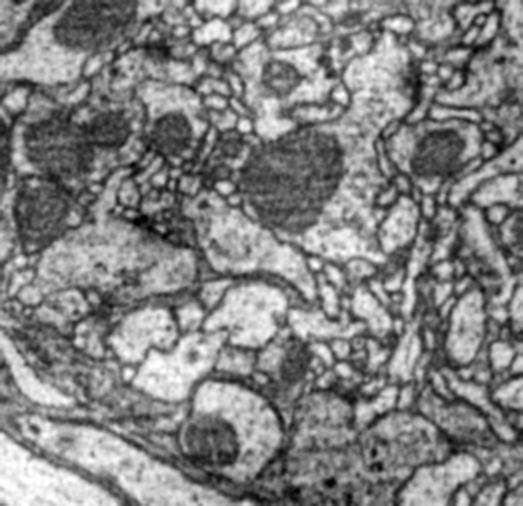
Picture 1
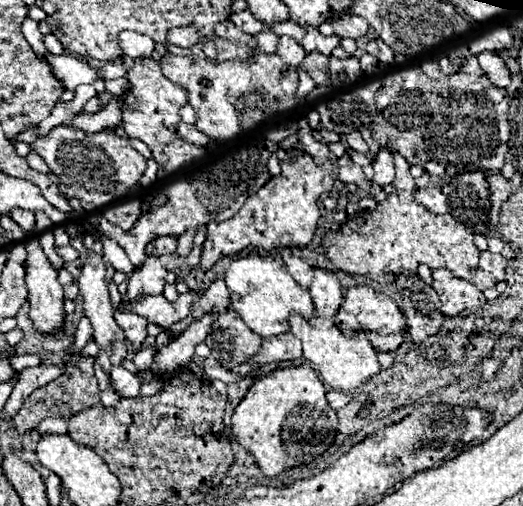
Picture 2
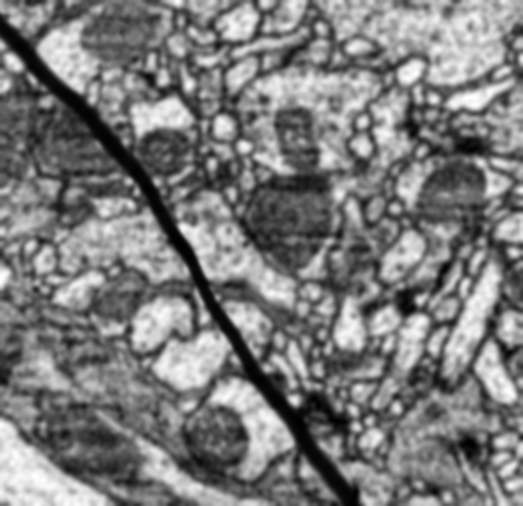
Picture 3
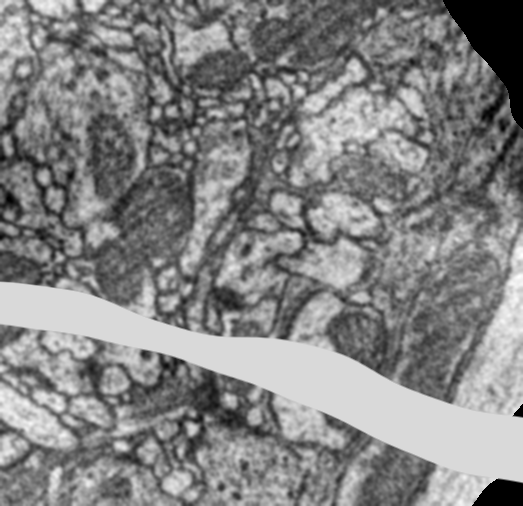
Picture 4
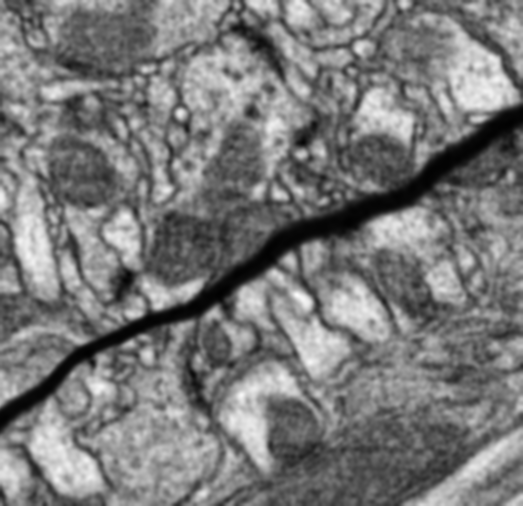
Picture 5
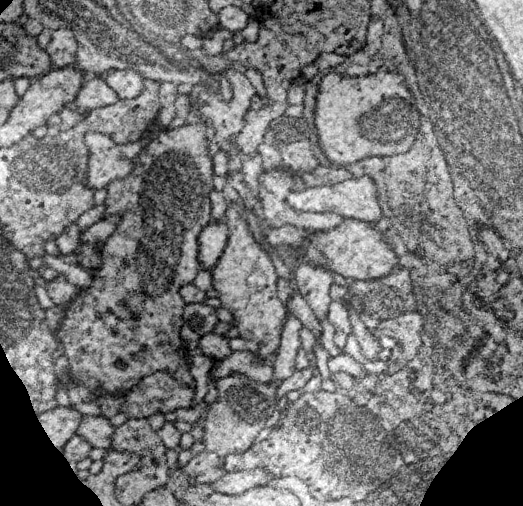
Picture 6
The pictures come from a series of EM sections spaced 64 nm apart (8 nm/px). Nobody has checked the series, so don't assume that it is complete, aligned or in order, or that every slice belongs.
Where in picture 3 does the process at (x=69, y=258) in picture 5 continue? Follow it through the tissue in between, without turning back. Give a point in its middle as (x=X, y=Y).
(x=449, y=308)

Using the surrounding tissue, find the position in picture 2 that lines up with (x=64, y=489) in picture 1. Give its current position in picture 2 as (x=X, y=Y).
(x=455, y=483)

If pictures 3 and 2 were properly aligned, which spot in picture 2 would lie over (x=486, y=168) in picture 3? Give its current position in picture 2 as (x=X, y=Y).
(x=51, y=133)

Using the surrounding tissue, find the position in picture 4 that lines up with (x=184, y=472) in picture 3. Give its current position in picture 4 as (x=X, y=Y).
(x=409, y=355)

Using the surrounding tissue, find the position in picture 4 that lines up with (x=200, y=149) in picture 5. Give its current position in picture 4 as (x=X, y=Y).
(x=75, y=190)

